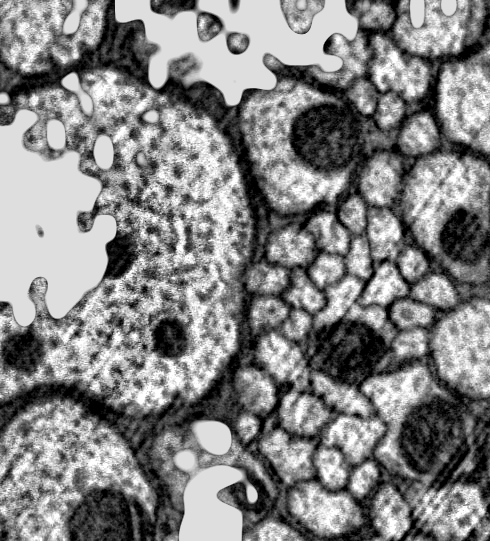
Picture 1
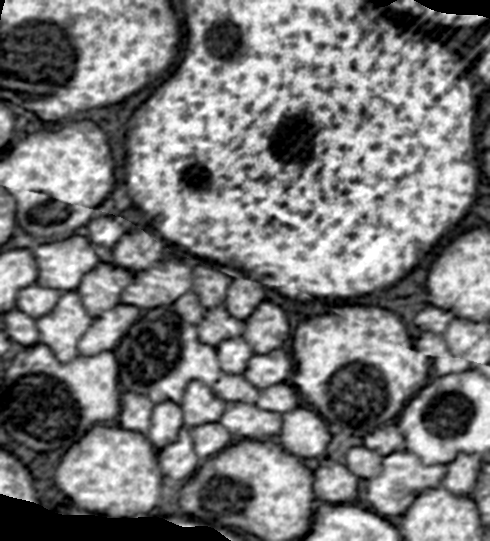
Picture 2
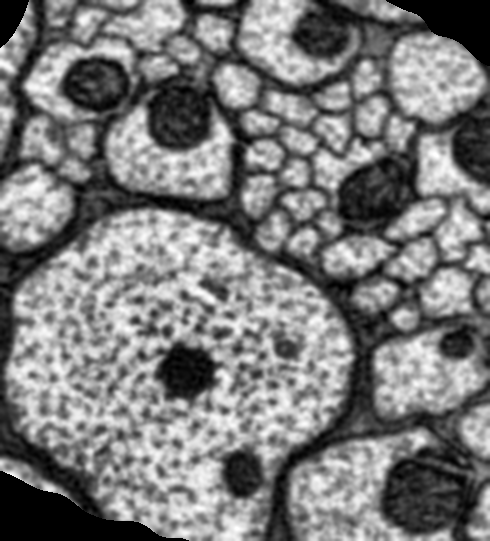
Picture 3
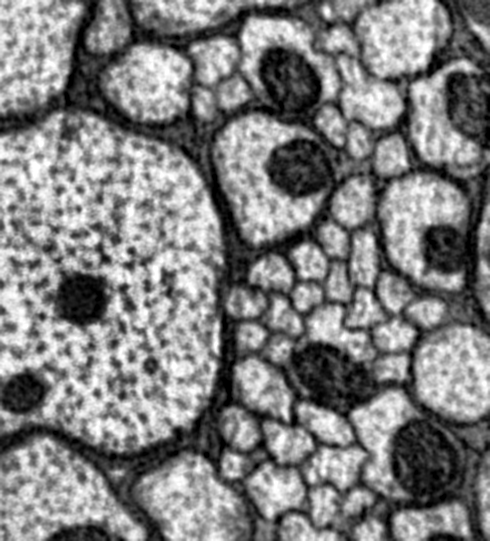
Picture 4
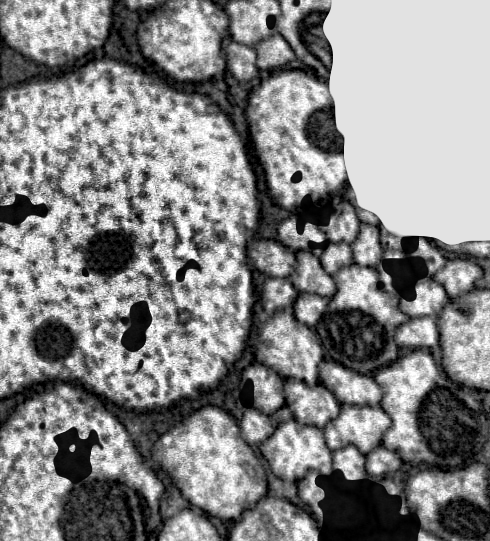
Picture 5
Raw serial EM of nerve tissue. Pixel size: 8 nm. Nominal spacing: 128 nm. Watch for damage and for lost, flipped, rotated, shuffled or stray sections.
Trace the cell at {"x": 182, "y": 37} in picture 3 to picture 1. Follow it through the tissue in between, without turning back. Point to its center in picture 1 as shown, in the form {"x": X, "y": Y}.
{"x": 390, "y": 114}

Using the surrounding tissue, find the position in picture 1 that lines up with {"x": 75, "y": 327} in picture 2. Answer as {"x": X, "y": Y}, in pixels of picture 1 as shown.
{"x": 350, "y": 425}

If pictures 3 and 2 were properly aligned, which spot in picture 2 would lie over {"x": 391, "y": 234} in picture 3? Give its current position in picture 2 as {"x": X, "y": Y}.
{"x": 131, "y": 313}

